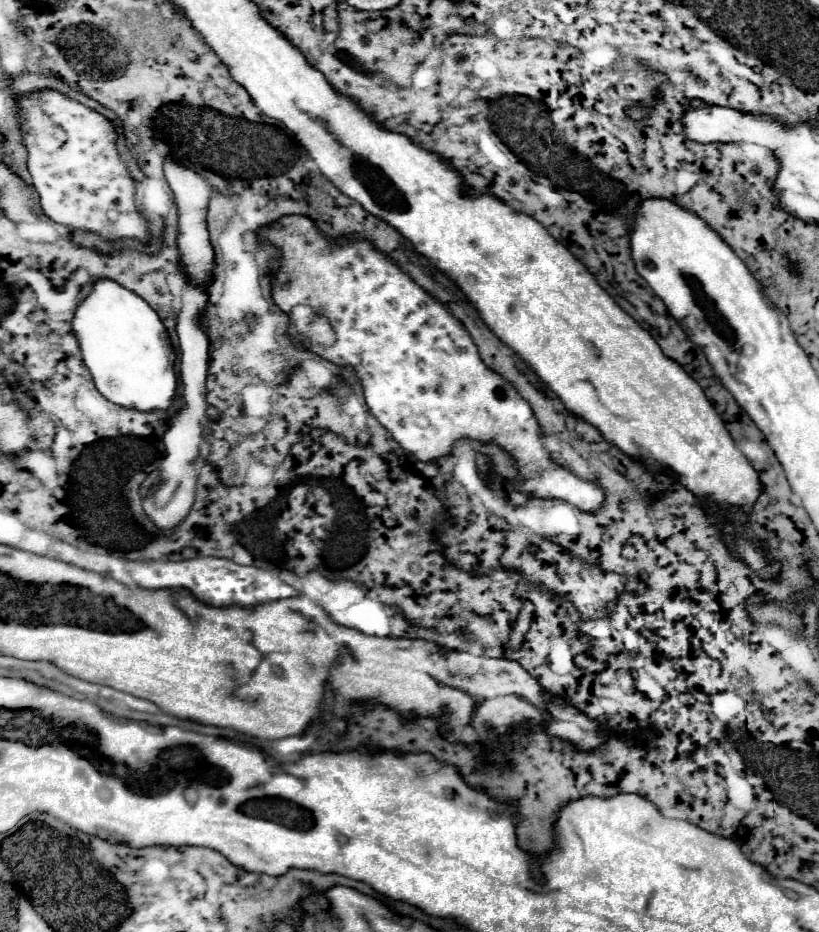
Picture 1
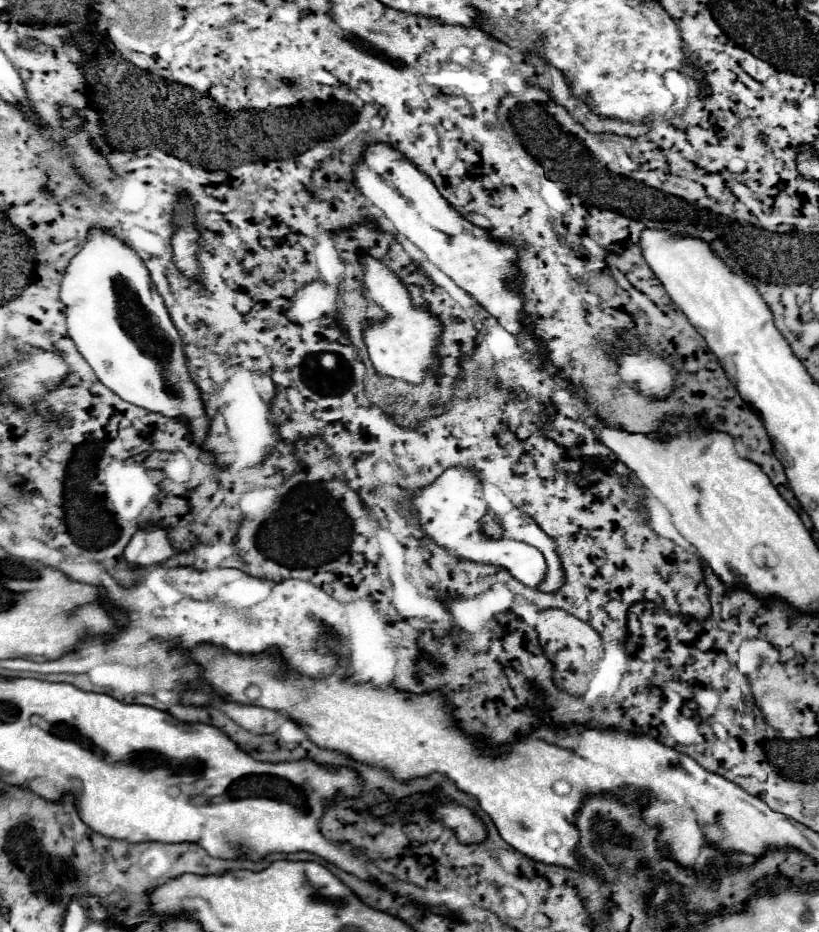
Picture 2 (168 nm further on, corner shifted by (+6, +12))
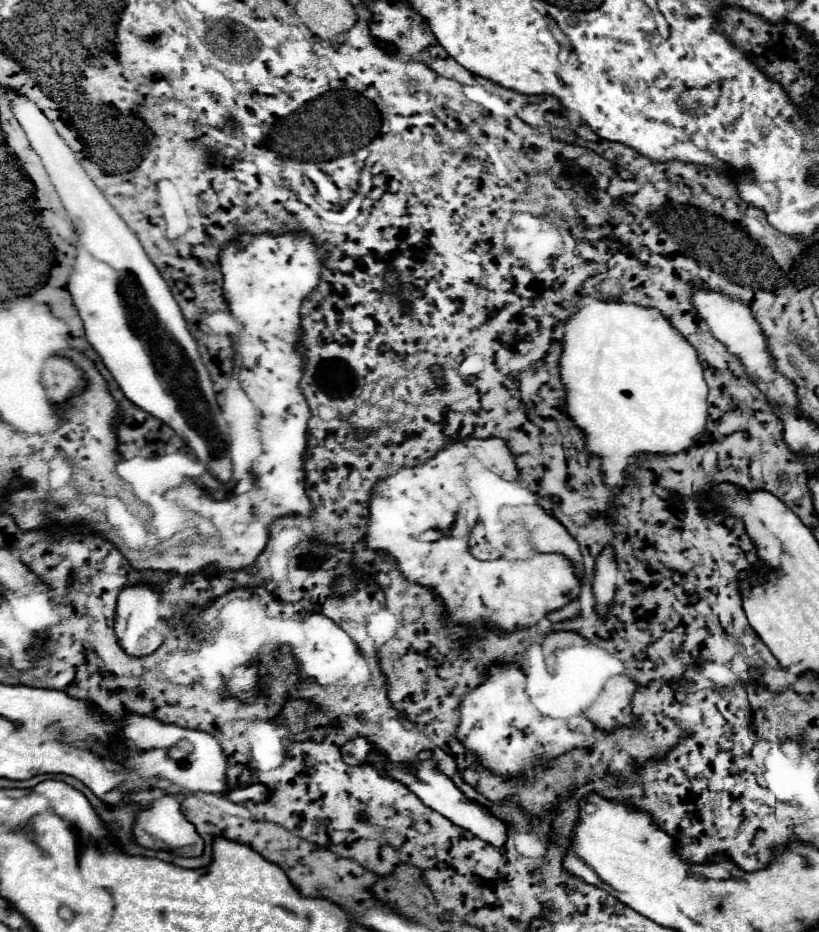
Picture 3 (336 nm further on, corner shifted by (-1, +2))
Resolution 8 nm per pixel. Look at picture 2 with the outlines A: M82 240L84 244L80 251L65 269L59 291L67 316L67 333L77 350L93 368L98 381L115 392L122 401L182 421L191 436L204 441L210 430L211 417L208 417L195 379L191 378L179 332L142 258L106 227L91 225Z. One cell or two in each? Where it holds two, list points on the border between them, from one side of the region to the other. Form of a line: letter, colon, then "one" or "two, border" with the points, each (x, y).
A: one

